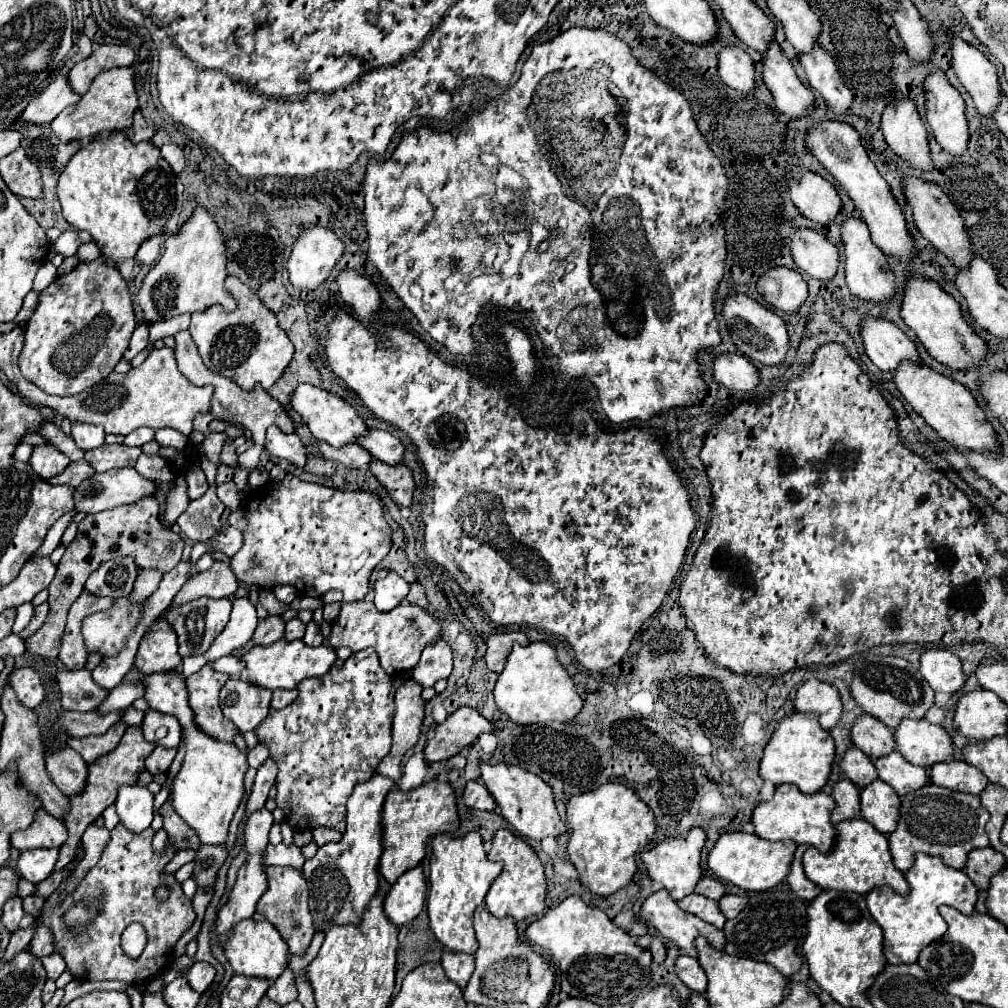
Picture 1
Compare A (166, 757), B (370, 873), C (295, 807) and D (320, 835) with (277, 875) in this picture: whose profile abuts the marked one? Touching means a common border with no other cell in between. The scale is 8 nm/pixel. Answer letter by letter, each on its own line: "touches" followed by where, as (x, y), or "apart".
A: apart
B: touches (307, 900)
C: apart
D: apart

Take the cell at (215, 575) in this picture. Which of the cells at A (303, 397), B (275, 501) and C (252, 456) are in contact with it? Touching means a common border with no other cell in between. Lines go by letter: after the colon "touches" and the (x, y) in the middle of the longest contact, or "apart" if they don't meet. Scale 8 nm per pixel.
A: apart
B: touches (233, 572)
C: apart

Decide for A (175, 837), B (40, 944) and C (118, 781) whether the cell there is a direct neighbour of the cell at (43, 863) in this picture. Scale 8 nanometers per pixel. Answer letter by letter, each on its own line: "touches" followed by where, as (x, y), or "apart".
A: apart
B: apart
C: touches (56, 859)

